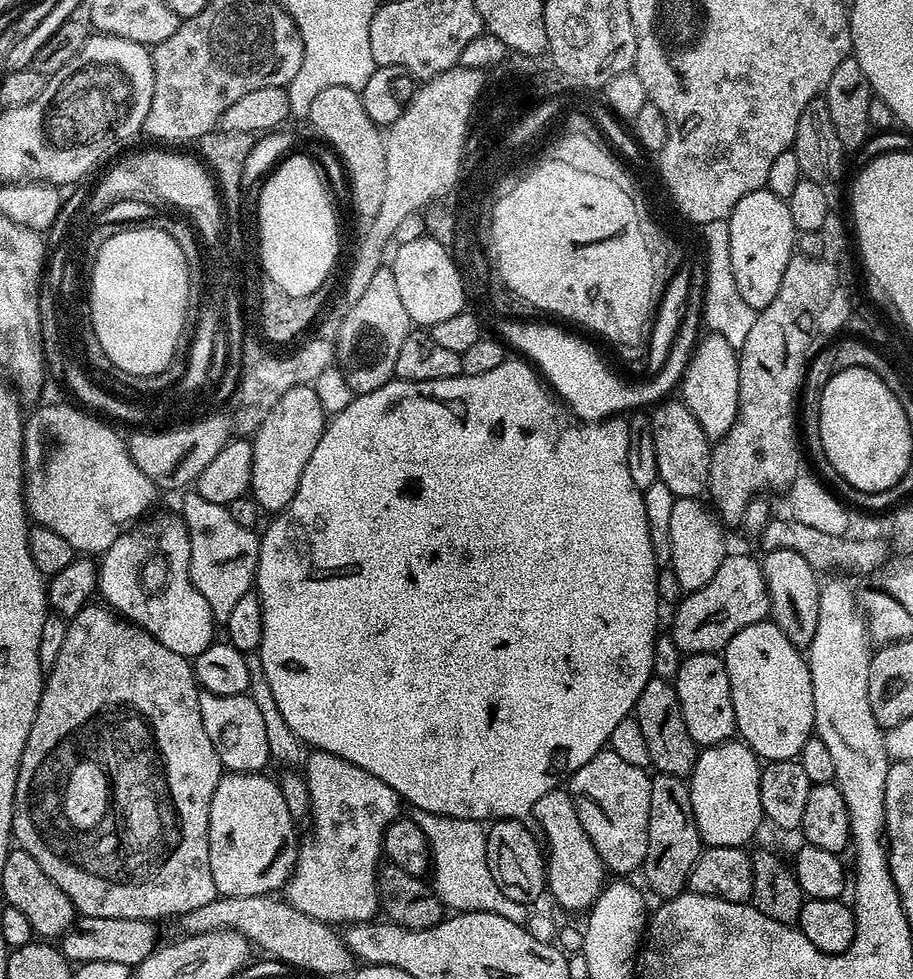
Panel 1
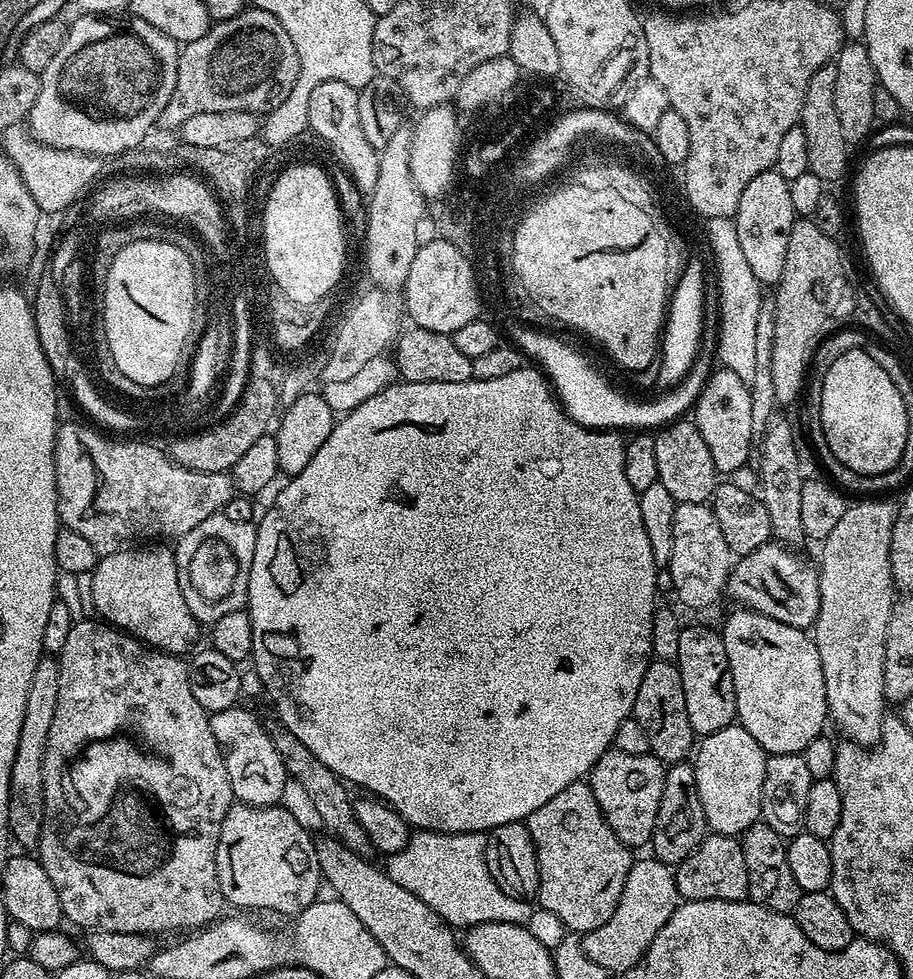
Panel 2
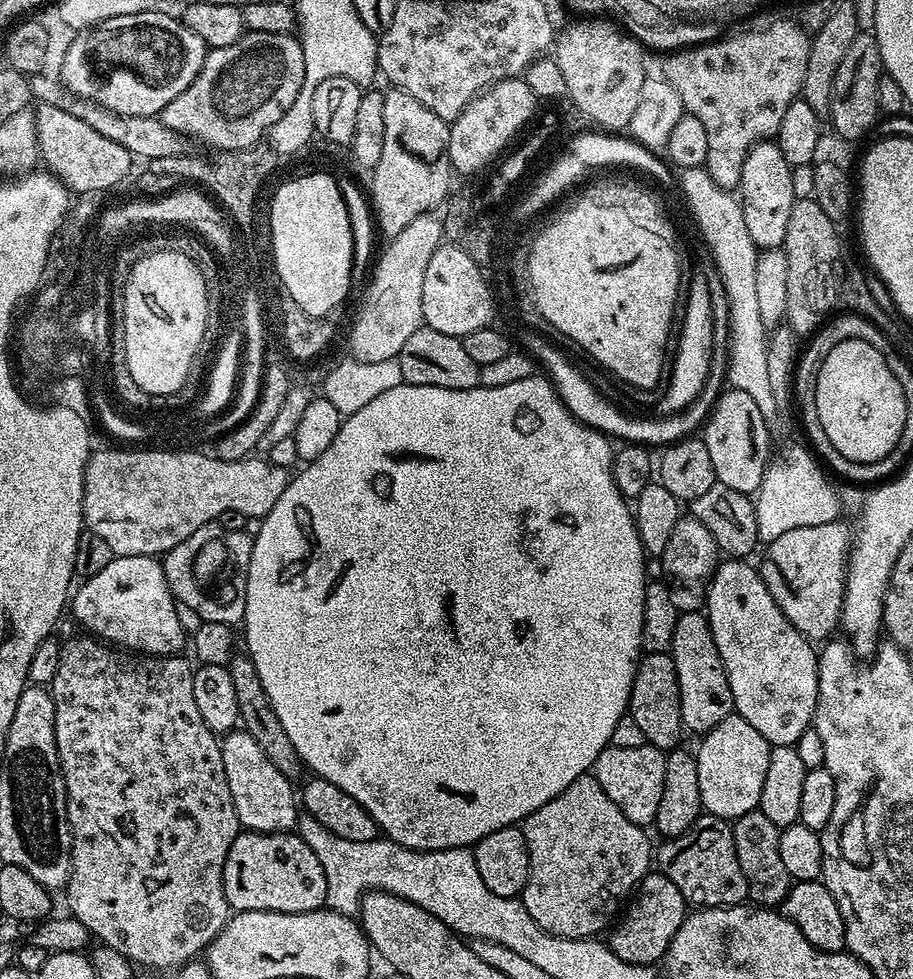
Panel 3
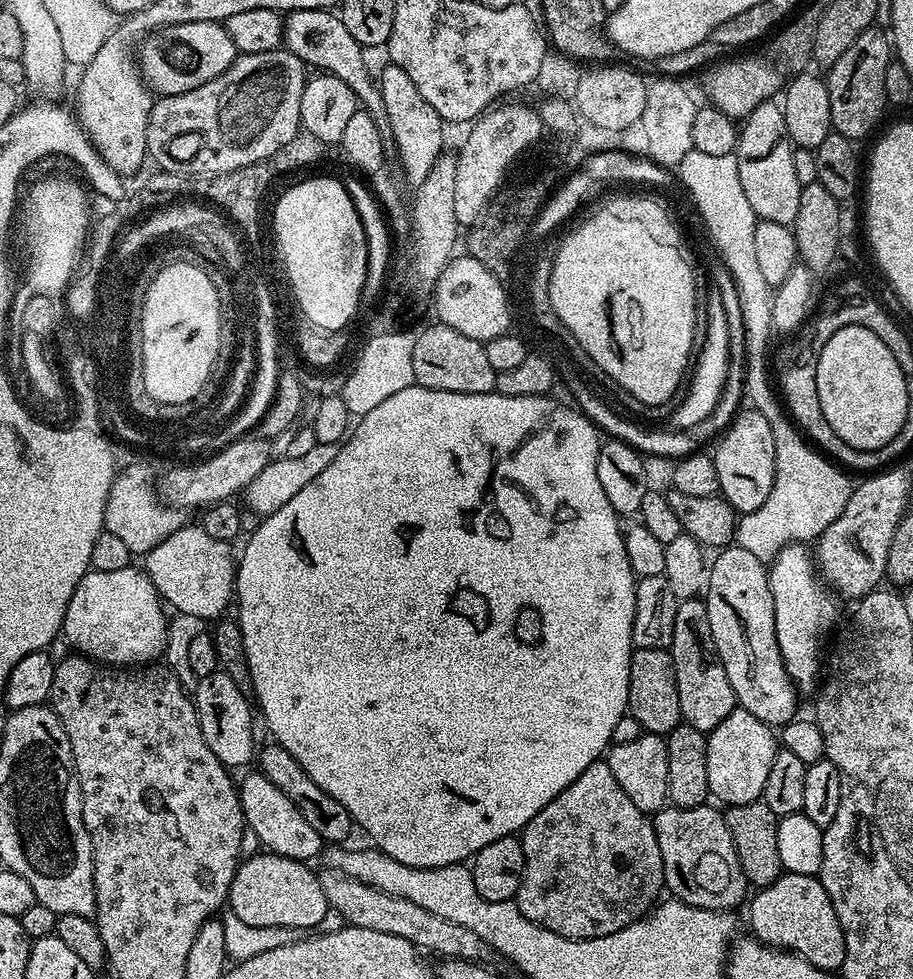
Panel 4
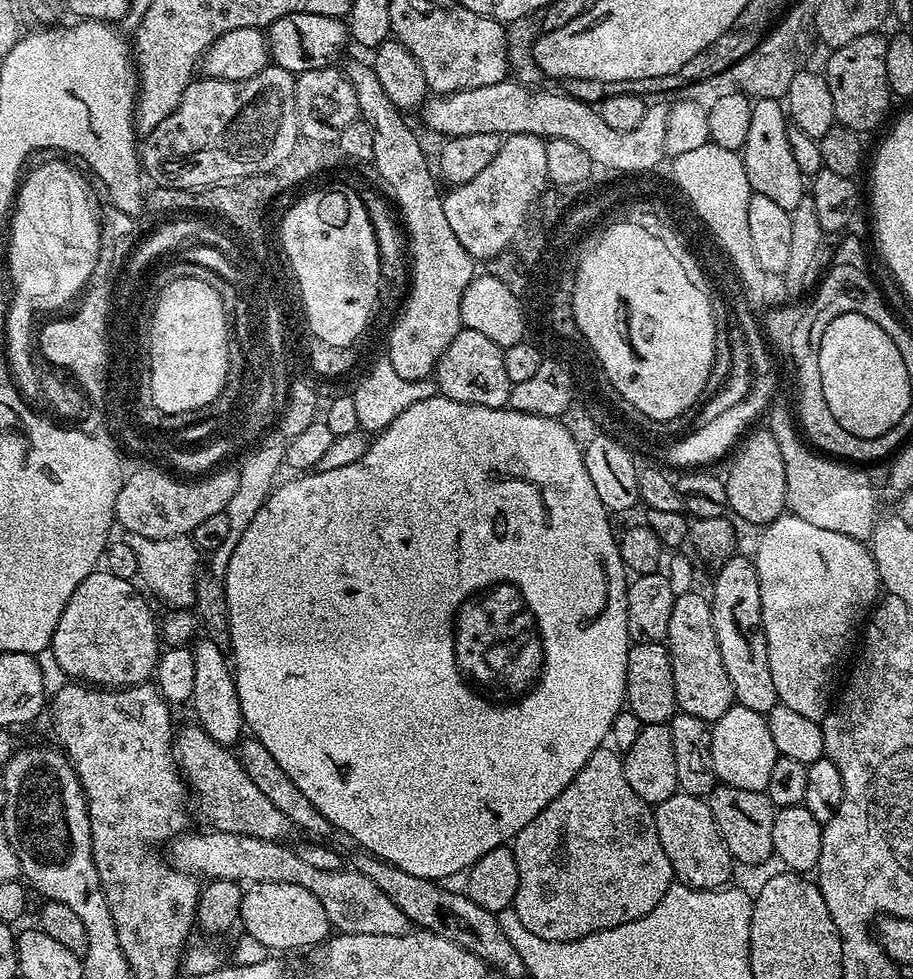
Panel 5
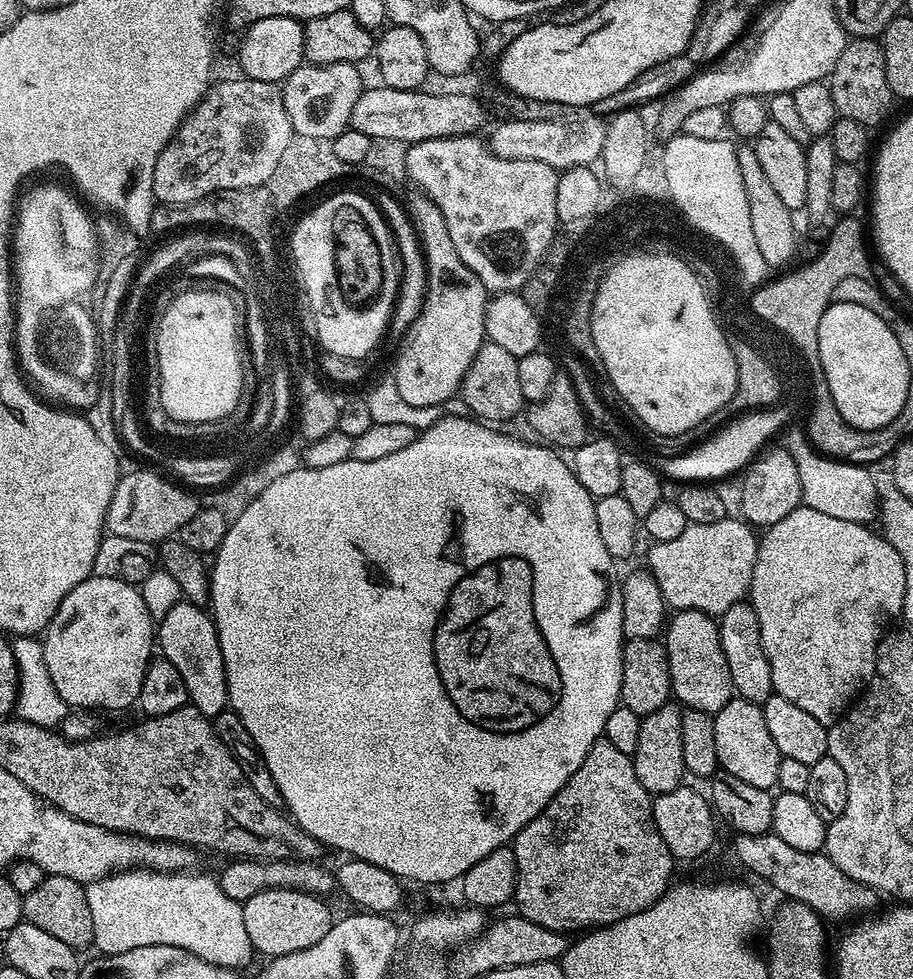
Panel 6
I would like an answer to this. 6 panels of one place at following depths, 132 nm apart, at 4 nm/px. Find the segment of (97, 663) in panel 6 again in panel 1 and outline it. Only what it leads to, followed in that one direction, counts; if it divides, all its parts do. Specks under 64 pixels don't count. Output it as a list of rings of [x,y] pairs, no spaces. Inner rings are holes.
[[[156,516],[153,520],[144,518],[135,526],[127,529],[102,554],[98,564],[98,592],[105,596],[107,607],[115,610],[125,620],[131,620],[147,632],[162,646],[195,658],[214,643],[212,635],[218,631],[218,625],[212,619],[210,605],[194,586],[190,578],[190,534],[183,519],[176,516]]]

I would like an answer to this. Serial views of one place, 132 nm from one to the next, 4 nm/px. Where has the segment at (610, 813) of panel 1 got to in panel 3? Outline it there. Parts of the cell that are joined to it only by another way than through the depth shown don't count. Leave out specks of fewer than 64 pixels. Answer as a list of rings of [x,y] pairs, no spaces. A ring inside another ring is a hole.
[[[653,744],[623,747],[609,746],[598,754],[590,769],[591,775],[596,777],[598,786],[626,814],[630,822],[641,826],[655,825],[658,814],[658,802],[662,802],[662,782],[666,774],[665,753]]]

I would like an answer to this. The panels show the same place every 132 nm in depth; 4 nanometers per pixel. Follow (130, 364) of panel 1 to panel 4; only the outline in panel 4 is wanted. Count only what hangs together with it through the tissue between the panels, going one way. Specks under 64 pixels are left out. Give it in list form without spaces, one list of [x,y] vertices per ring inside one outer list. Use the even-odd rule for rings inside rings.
[[[186,262],[165,265],[149,283],[141,308],[138,351],[146,390],[160,404],[190,402],[213,377],[212,367],[220,356],[220,300],[222,294],[214,290],[210,278],[206,278],[206,274],[198,270],[198,266],[190,266]]]

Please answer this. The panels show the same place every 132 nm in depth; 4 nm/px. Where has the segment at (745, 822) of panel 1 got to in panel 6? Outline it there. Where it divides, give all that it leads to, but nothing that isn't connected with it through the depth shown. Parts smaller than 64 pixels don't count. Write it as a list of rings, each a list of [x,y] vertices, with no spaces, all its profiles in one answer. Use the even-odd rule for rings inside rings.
[[[733,698],[730,702],[726,702],[726,706],[722,706],[722,710],[714,713],[712,721],[714,722],[714,747],[718,750],[720,768],[734,778],[740,779],[741,782],[747,782],[750,786],[775,789],[778,785],[778,766],[782,757],[774,737],[770,735],[770,729],[766,727],[763,707],[749,700]]]

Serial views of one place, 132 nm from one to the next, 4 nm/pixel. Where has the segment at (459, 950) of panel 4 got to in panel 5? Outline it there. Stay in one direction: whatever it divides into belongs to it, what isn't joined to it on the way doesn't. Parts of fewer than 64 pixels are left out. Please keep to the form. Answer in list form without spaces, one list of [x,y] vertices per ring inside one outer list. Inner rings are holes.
[[[215,830],[188,835],[181,834],[171,841],[170,862],[173,867],[190,872],[197,878],[234,880],[248,886],[262,882],[294,882],[298,886],[306,886],[306,890],[322,902],[322,910],[326,910],[326,918],[337,933],[406,935],[413,931],[414,925],[406,914],[361,872],[344,866],[338,870],[318,870],[302,862],[295,847],[287,848],[287,843],[279,840],[250,838]]]

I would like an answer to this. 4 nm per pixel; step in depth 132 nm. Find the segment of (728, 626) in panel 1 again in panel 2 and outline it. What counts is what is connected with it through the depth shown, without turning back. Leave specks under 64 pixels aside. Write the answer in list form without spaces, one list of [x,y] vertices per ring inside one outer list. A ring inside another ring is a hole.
[[[779,542],[758,546],[752,552],[743,553],[733,563],[728,575],[726,596],[741,608],[766,614],[786,626],[811,629],[818,618],[820,605],[820,574],[815,563],[807,564],[795,556],[791,547]]]

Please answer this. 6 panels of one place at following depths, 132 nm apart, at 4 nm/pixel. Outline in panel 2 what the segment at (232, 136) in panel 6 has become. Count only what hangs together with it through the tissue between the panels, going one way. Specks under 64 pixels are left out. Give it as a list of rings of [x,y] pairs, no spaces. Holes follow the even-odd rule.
[[[245,7],[234,18],[215,21],[206,34],[202,34],[202,38],[194,38],[194,42],[180,48],[178,82],[174,82],[174,94],[162,110],[159,127],[178,130],[193,114],[218,114],[226,110],[246,110],[257,114],[273,112],[280,104],[280,82],[284,88],[298,82],[299,69],[298,50],[294,50],[290,34],[282,30],[282,22],[278,22],[278,18],[266,10]]]

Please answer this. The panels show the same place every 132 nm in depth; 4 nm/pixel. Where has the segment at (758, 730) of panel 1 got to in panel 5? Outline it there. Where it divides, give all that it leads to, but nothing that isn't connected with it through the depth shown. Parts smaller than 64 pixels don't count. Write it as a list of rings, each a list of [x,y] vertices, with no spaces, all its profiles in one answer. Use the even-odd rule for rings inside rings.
[[[733,554],[719,565],[720,573],[712,584],[710,599],[718,650],[722,650],[722,666],[730,674],[735,703],[755,712],[767,713],[778,703],[774,678],[770,678],[768,643],[762,622],[762,598],[755,563],[739,554]]]

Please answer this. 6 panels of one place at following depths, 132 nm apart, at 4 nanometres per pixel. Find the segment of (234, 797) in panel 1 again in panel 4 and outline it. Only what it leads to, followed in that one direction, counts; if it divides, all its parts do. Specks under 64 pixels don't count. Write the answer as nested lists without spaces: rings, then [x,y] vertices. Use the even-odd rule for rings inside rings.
[[[267,850],[261,851],[261,856],[252,856],[243,861],[236,869],[232,885],[228,887],[227,907],[249,926],[256,927],[304,927],[309,930],[320,928],[322,918],[329,912],[328,899],[320,885],[320,877],[303,860],[282,858]]]

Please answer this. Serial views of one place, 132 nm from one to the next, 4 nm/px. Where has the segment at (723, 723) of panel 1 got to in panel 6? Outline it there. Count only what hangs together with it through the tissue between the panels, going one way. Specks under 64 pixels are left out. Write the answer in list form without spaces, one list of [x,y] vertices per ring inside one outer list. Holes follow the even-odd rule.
[[[698,610],[677,611],[667,621],[662,643],[668,651],[673,697],[684,708],[714,714],[733,700],[730,666],[726,666],[726,654],[722,654],[720,625],[713,617]]]

